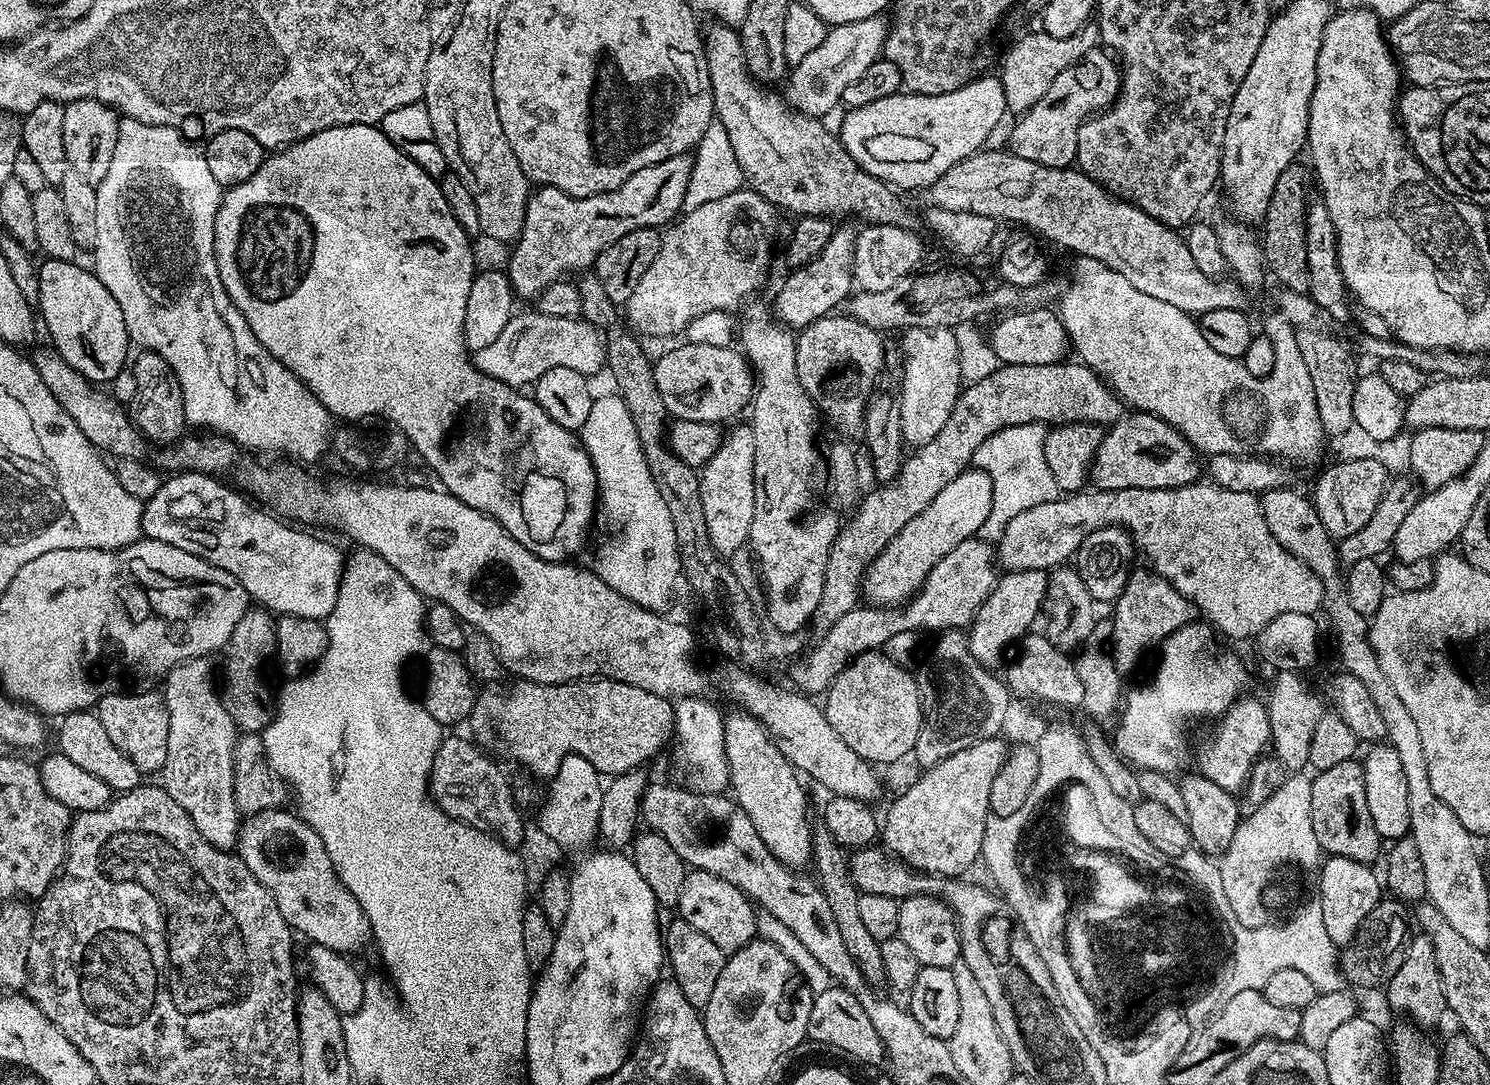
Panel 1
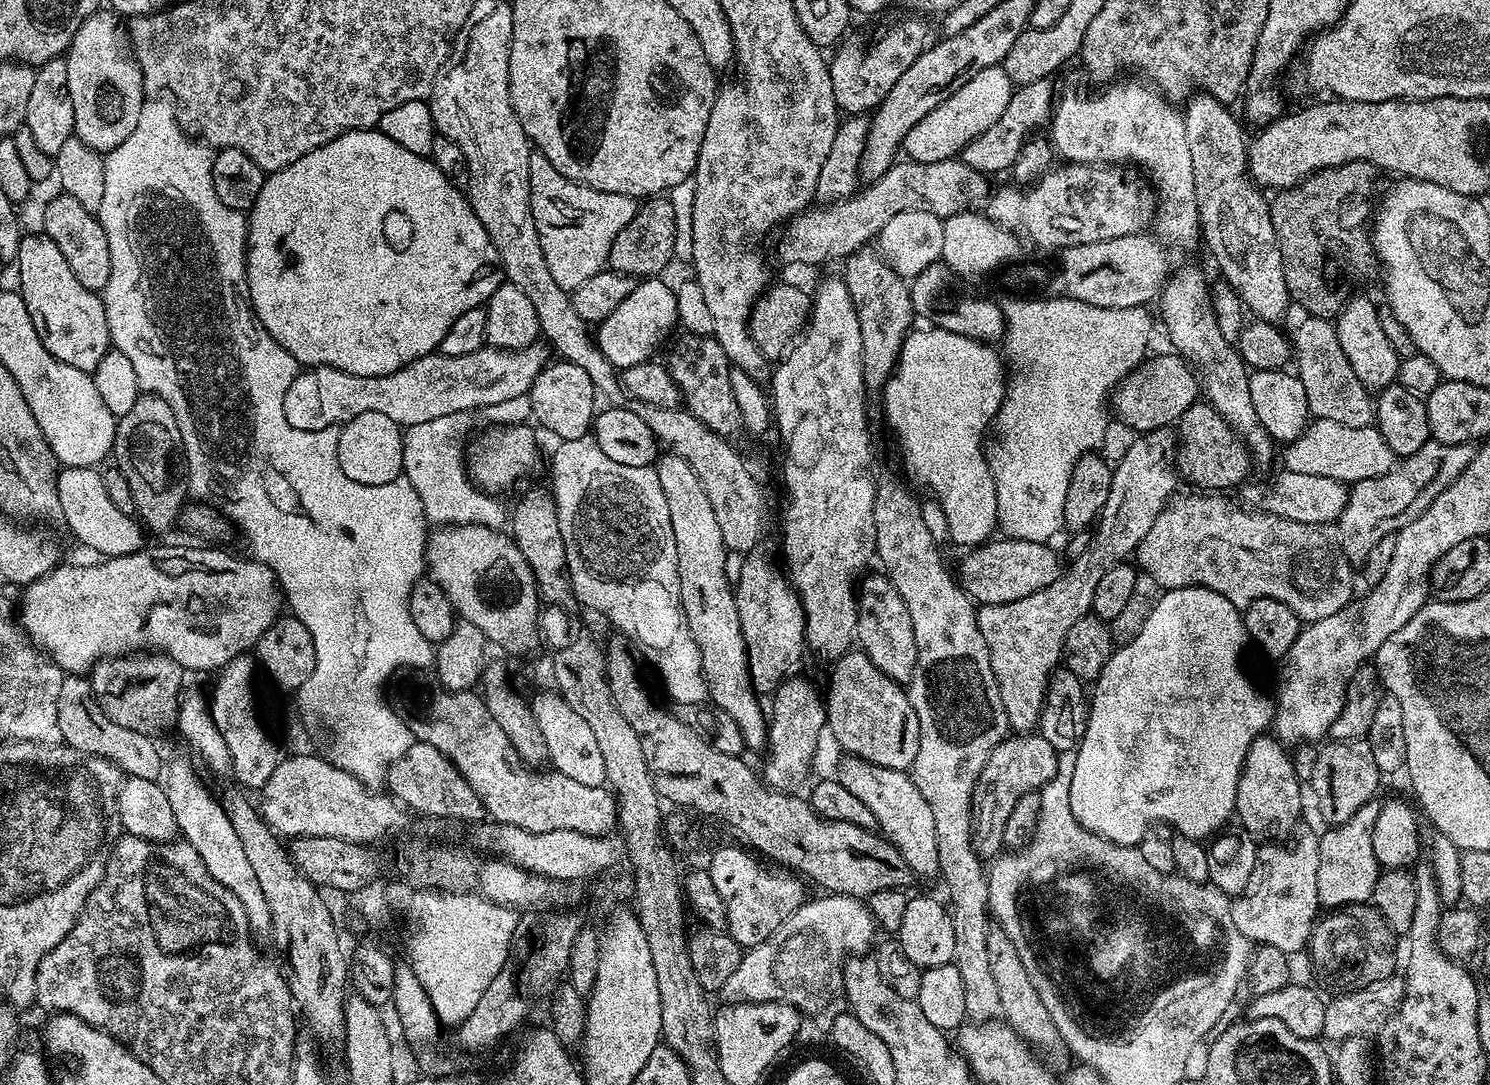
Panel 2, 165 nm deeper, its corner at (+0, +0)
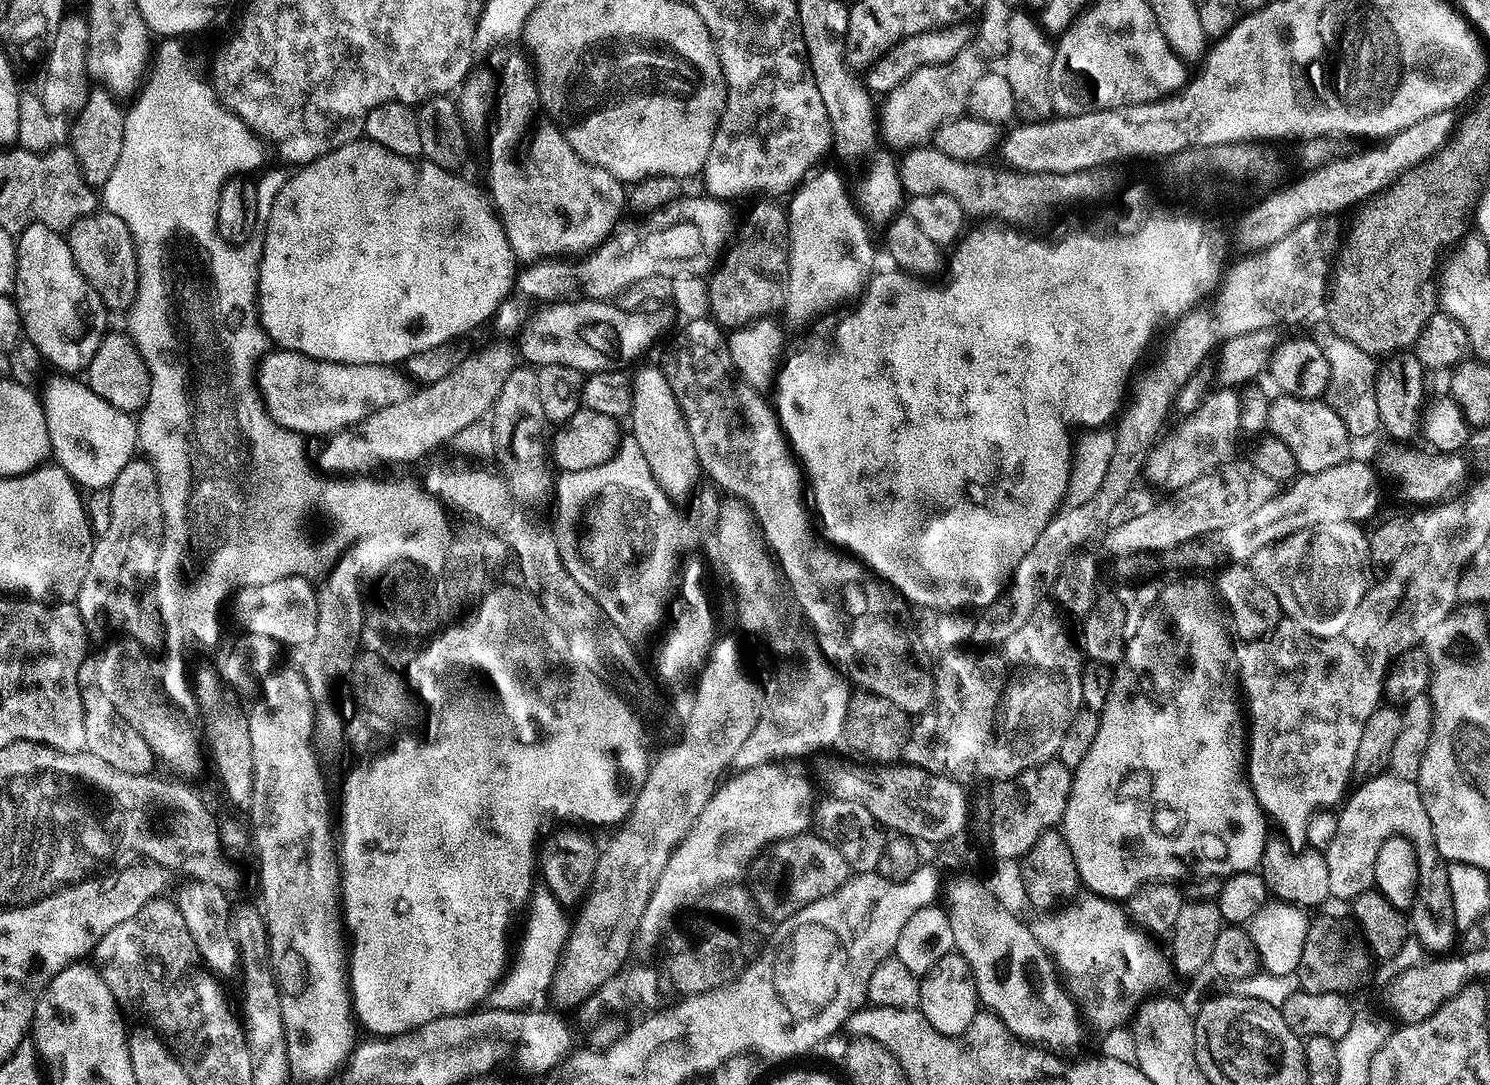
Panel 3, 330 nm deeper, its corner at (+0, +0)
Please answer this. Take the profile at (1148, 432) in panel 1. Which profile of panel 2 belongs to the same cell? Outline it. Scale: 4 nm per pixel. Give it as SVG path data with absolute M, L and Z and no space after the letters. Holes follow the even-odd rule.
M1207 402L1192 404L1181 414L1178 421L1178 451L1174 463L1179 475L1197 484L1200 490L1228 490L1224 488L1242 483L1248 471L1254 468L1254 461L1248 447L1240 440L1240 435Z

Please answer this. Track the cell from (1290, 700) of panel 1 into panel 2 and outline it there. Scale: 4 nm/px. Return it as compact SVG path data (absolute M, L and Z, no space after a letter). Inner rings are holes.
M1430 438L1422 450L1414 450L1414 454L1403 457L1388 472L1353 483L1338 521L1342 550L1348 561L1353 566L1364 565L1370 550L1382 538L1399 532L1411 520L1421 516L1432 500L1449 488L1466 466L1470 466L1473 455L1472 444L1443 444Z

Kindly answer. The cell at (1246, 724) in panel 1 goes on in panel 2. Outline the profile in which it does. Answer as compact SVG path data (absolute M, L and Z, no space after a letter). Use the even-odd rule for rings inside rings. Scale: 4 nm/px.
M1275 735L1260 736L1250 746L1238 778L1235 819L1244 831L1261 832L1268 842L1283 841L1283 836L1295 826L1300 816L1300 780L1286 751L1285 745Z

